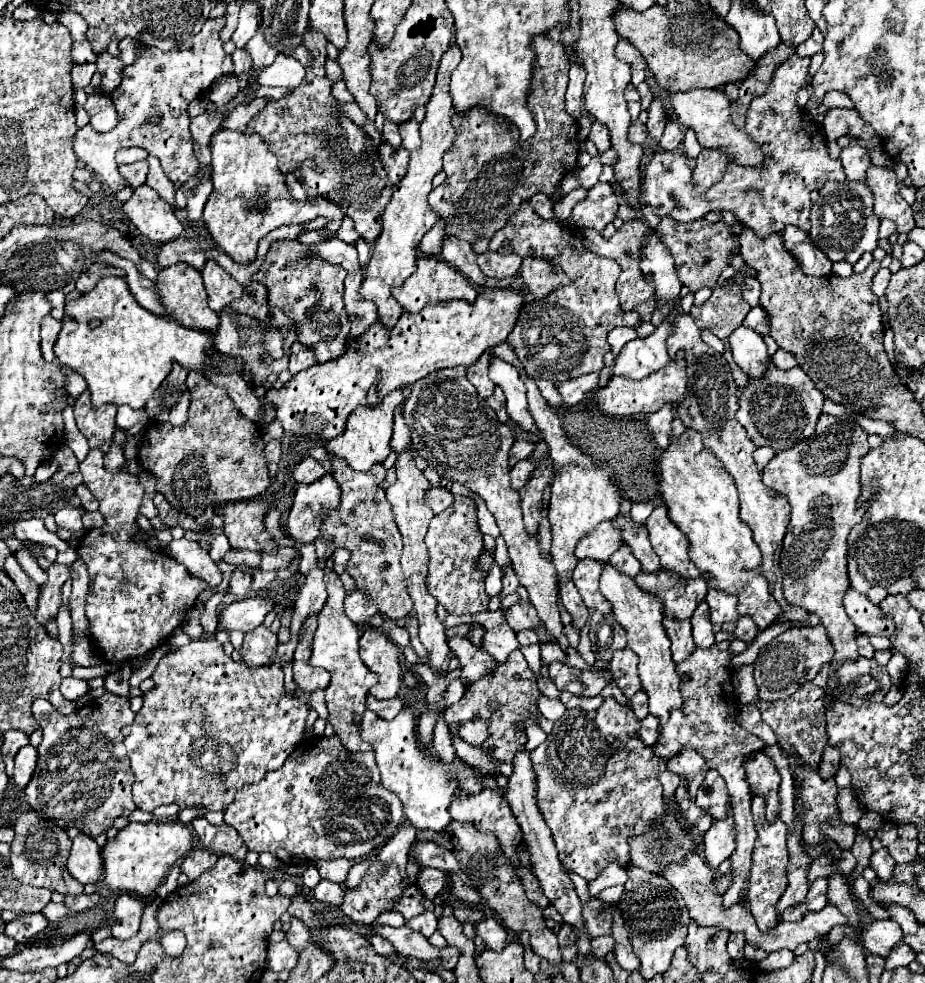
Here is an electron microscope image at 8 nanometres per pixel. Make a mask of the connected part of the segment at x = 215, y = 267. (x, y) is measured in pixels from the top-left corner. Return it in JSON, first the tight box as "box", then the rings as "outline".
{"box":[202,261,244,313],"outline":[[[216,261],[206,263],[202,277],[204,277],[206,293],[208,293],[208,305],[216,313],[220,313],[228,303],[242,297],[244,287],[236,283]]]}

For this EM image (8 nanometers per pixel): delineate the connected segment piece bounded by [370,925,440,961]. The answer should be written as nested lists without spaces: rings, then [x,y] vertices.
[[[406,925],[404,927],[370,927],[370,931],[374,935],[382,935],[386,937],[396,953],[404,955],[404,957],[416,957],[420,961],[436,961],[436,957],[440,957],[440,949],[432,947],[430,941],[422,935],[422,933],[416,933],[412,929],[408,929]]]

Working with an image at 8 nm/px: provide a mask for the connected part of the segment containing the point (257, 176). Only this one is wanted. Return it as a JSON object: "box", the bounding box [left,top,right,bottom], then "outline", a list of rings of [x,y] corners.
{"box":[204,129,344,265],"outline":[[[220,129],[210,139],[212,149],[212,181],[214,191],[204,207],[204,223],[214,243],[236,263],[248,265],[256,259],[256,249],[262,237],[282,225],[306,223],[316,217],[344,219],[338,205],[324,197],[296,201],[288,195],[284,175],[276,165],[276,157],[268,153],[268,145],[260,135],[244,135],[240,131]]]}

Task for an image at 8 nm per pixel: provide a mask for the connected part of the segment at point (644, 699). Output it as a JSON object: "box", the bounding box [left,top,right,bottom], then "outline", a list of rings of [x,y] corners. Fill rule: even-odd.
{"box":[632,689,648,719],"outline":[[[640,689],[634,697],[632,697],[632,711],[636,713],[638,719],[644,719],[648,715],[648,695],[644,689]]]}

